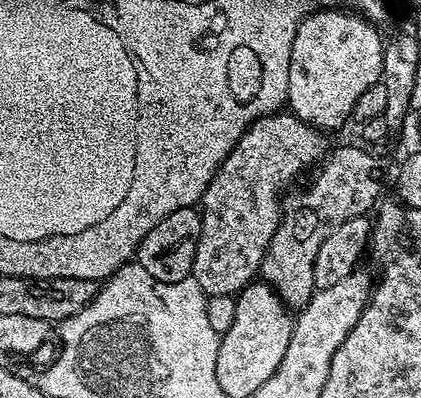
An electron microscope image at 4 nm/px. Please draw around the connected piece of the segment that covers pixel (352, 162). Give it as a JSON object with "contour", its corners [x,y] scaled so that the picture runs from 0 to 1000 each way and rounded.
{"contour":[[[857,364],[846,367],[800,369],[793,379],[789,372],[751,422],[753,442],[717,480],[701,482],[703,477],[698,477],[675,503],[667,553],[653,575],[653,590],[644,595],[644,611],[634,616],[615,691],[689,776],[724,771],[746,736],[748,646],[758,638],[767,606],[777,606],[777,595],[800,568],[815,565],[815,555],[834,555],[834,545],[876,540],[907,497],[907,492],[903,495],[905,410],[876,382],[884,377]]]}

